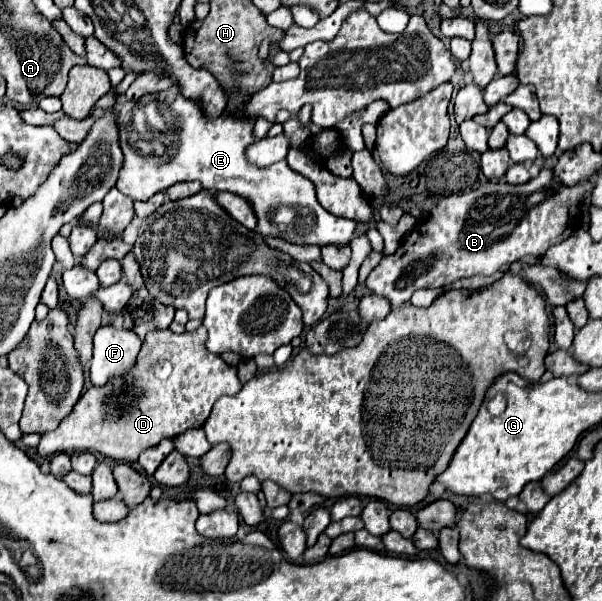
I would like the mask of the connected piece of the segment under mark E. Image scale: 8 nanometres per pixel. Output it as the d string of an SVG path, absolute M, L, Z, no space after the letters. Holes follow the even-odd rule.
M170 87L166 91L146 95L138 103L132 105L148 105L156 103L160 111L166 115L166 125L168 129L164 131L152 131L154 135L146 139L132 139L130 141L130 131L124 131L124 123L128 123L128 103L126 105L116 105L114 111L118 115L118 129L120 129L120 147L124 153L124 163L120 169L120 177L116 187L132 197L134 201L140 199L150 199L154 193L164 191L180 181L200 181L204 189L212 191L230 191L240 197L246 197L252 201L258 217L258 233L266 237L282 237L290 243L296 245L348 245L350 239L356 233L358 223L352 219L336 217L328 213L318 197L316 197L316 185L292 171L286 161L270 165L266 169L258 169L248 163L244 157L244 149L256 141L252 135L254 121L252 119L242 119L230 113L224 113L216 121L204 121L200 117L200 105L196 101L188 101L186 97L180 97L180 91L176 87ZM146 145L162 145L162 155L158 153L148 153L146 155Z

